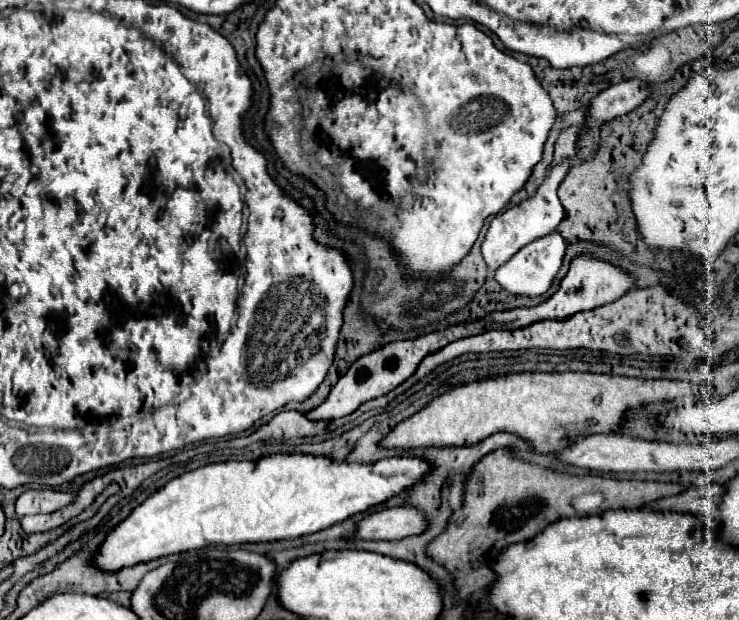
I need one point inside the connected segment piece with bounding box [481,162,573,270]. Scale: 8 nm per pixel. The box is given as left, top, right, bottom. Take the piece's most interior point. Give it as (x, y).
(510, 231)

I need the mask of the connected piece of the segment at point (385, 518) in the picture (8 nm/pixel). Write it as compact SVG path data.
M393 506L383 508L379 512L367 514L361 522L357 522L353 538L361 540L399 540L411 534L419 534L427 528L423 514L415 508Z

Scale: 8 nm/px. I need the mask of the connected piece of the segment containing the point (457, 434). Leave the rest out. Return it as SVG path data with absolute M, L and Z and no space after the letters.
M513 372L513 374L467 382L443 392L441 396L433 398L423 410L399 422L379 442L379 446L383 448L399 446L401 450L473 446L495 432L509 432L527 440L535 452L549 454L549 452L559 452L563 446L567 446L569 436L613 432L627 408L637 408L639 404L645 404L645 402L671 400L679 396L679 392L681 392L681 382L675 382L675 380L643 380L643 378L625 378L625 376L591 374L591 372Z

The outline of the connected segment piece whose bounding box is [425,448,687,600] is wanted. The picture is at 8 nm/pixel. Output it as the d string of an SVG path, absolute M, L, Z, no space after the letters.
M495 450L483 456L471 470L465 480L463 506L453 512L445 530L427 544L427 556L443 566L455 578L455 588L459 600L465 600L477 590L485 590L495 574L489 564L493 558L515 542L525 542L535 538L545 526L559 518L577 516L573 508L573 498L581 494L601 492L605 502L601 510L619 510L619 508L639 508L657 498L673 496L685 490L683 484L665 484L665 482L639 482L639 480L615 480L603 476L567 476L543 470L539 466L521 462L511 456L511 452Z

